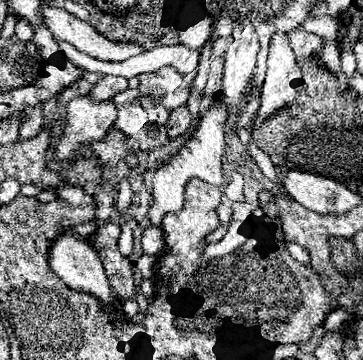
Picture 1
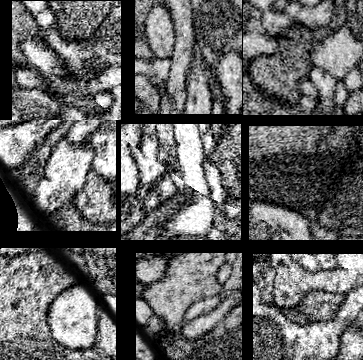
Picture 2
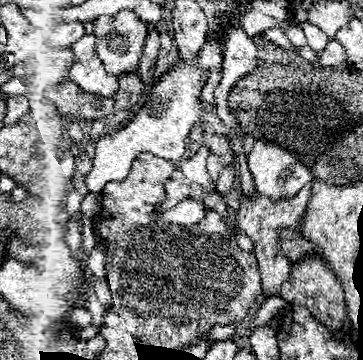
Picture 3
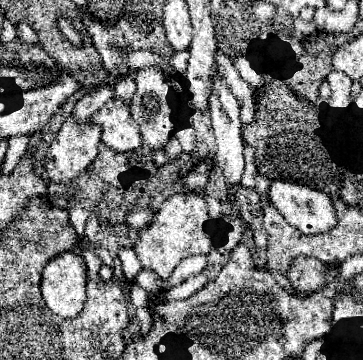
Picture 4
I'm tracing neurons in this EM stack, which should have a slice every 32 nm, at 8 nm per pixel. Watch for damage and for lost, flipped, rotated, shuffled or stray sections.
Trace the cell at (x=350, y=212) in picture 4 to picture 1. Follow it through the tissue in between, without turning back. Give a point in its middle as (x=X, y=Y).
(x=311, y=230)

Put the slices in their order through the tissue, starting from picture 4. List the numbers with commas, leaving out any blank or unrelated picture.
4, 2, 1, 3

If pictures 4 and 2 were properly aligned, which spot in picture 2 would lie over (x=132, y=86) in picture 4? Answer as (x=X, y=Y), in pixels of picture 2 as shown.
(x=112, y=100)

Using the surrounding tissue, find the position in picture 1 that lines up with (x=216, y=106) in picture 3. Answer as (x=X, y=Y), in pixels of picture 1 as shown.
(x=244, y=142)

